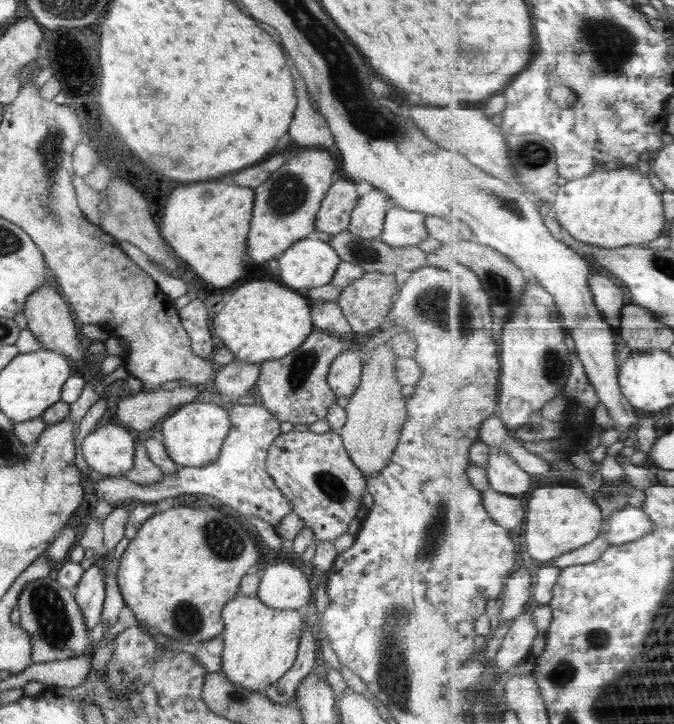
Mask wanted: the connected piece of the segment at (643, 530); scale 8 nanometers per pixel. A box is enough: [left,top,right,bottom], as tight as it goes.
[609,505,656,545]

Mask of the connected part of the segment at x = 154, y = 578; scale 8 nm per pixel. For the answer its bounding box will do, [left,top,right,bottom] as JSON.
[115,505,258,647]

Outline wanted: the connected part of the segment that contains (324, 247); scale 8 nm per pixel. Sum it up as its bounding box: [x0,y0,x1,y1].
[277,236,342,291]

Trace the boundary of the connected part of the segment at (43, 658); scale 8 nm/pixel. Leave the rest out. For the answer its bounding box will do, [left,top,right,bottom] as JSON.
[18,577,91,664]

